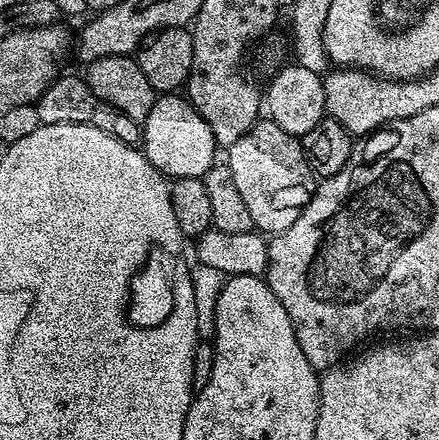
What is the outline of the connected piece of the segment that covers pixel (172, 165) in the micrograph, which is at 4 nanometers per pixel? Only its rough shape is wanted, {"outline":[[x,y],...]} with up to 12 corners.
{"outline":[[178,92],[156,96],[141,152],[168,179],[217,161],[209,123]]}

